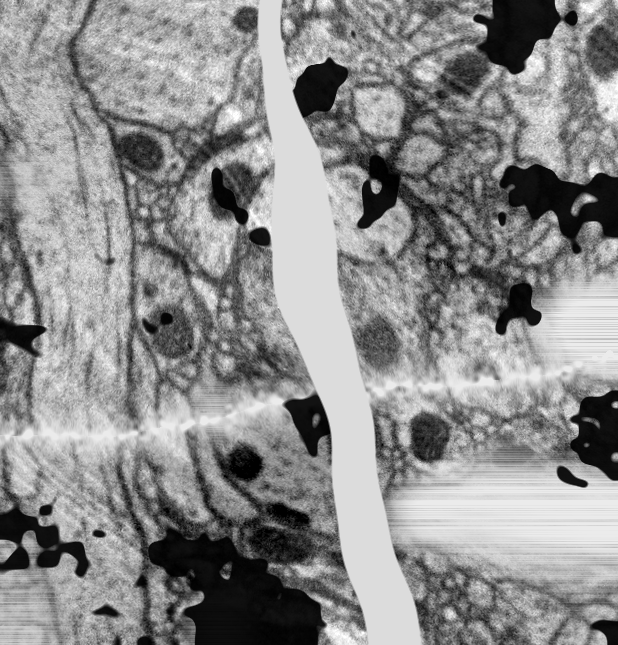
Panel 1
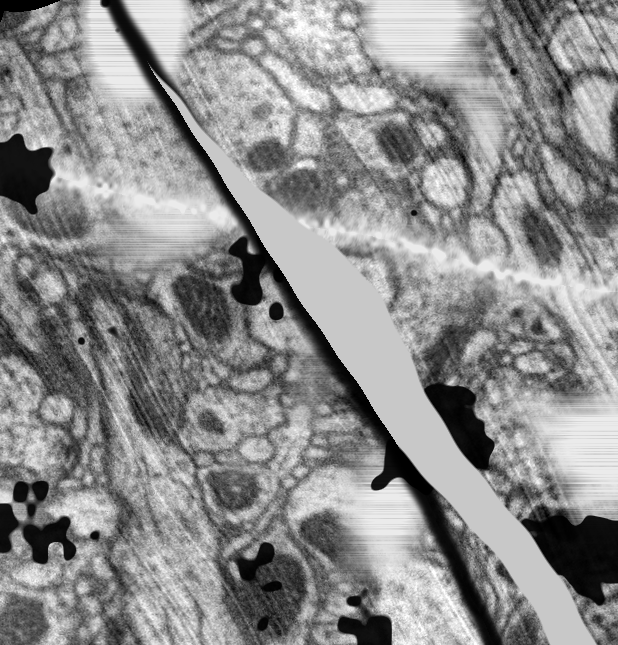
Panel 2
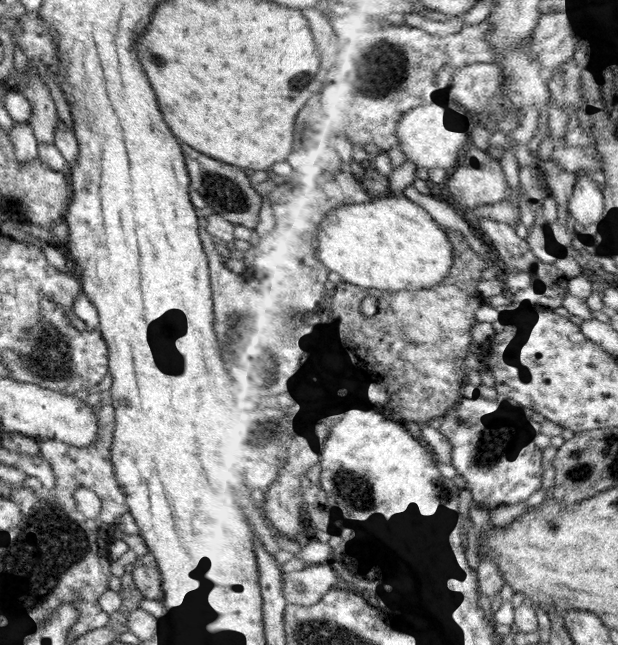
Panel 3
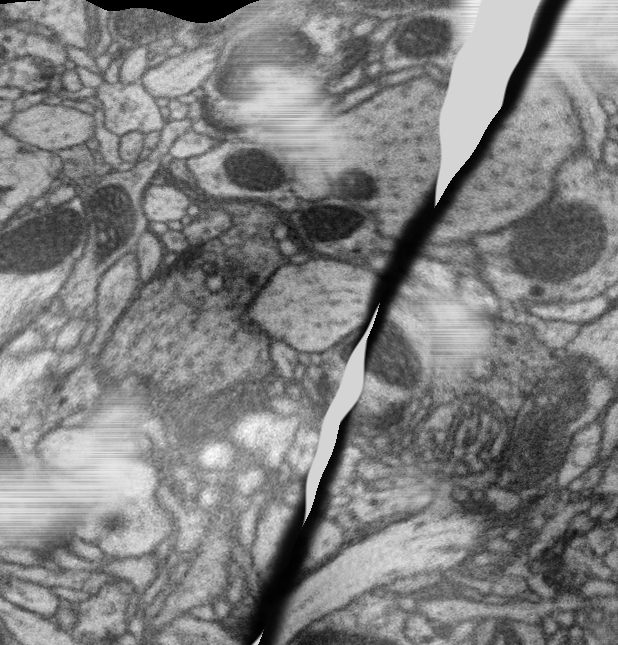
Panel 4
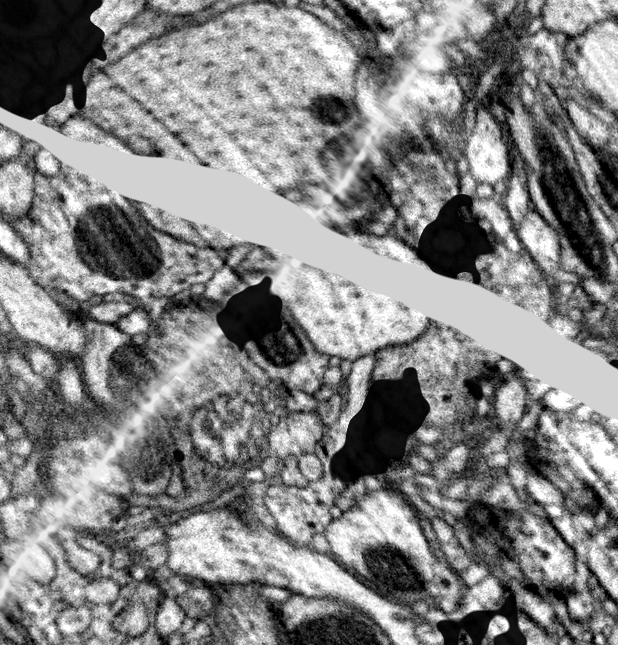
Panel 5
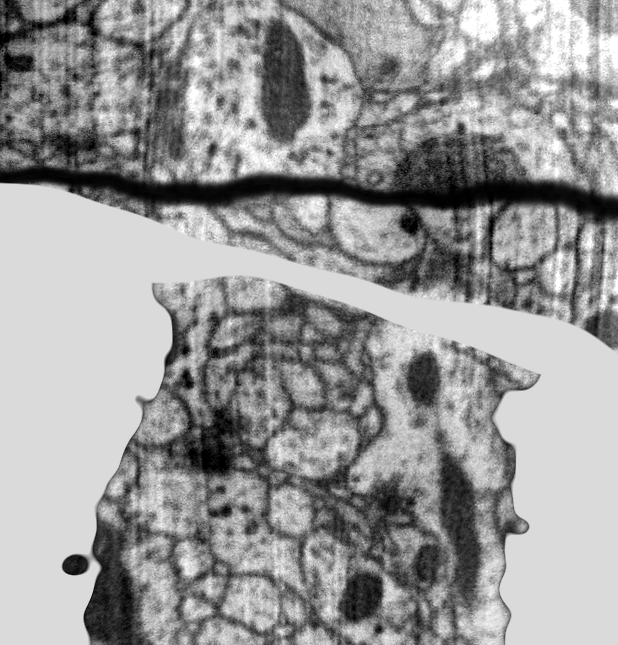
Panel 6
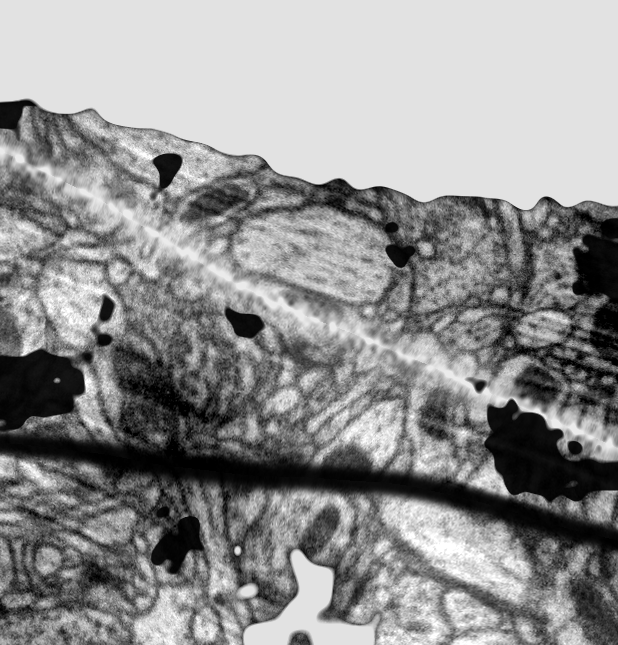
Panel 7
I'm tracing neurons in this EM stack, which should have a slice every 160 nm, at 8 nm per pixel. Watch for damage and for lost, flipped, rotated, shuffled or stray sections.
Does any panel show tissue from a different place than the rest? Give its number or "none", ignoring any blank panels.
6

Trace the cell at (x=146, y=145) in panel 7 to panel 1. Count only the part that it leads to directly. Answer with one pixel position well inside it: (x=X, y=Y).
(x=167, y=31)

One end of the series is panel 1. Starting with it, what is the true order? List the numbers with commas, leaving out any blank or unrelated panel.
1, 3, 2, 5, 4, 7

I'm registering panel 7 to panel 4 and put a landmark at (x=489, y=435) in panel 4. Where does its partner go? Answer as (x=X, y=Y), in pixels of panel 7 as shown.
(x=180, y=368)

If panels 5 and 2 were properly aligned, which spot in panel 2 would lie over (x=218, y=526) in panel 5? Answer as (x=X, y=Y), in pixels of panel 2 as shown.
(x=150, y=498)

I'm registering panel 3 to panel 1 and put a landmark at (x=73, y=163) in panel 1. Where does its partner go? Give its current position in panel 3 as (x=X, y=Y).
(x=134, y=172)

